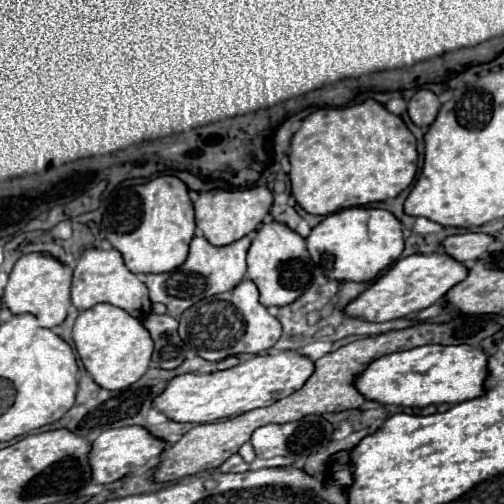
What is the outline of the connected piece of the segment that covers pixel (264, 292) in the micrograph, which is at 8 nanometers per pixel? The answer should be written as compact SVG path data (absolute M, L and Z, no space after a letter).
M273 221L257 231L257 237L253 239L247 253L245 277L257 285L261 293L259 301L265 307L283 307L299 299L311 283L311 271L313 271L313 261L307 253L305 239L299 237L295 231L291 231L287 225Z

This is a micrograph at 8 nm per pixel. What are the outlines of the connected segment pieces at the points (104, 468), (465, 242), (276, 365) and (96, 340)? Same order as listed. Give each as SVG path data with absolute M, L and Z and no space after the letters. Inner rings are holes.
M129 425L123 429L109 429L107 433L101 433L93 441L93 449L89 453L89 463L93 467L93 483L107 485L117 479L123 479L133 467L141 467L149 459L159 457L163 453L163 449L167 449L167 441L151 435L141 425Z
M465 233L465 235L451 235L443 241L443 251L461 263L471 263L483 257L497 239L487 233Z
M279 351L269 355L253 355L233 369L211 375L185 373L169 381L167 389L153 401L155 409L179 423L213 423L233 415L241 415L259 407L267 407L295 391L313 375L315 363L297 351Z
M99 303L79 313L73 327L73 341L87 373L103 389L127 389L127 385L133 385L139 381L139 377L143 377L151 363L153 341L149 331L141 325L139 319L109 303Z

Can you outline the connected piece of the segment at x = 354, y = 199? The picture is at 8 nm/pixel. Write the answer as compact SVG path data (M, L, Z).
M367 99L365 103L353 107L325 107L311 113L293 135L289 161L293 197L307 213L321 217L349 207L393 199L413 183L417 173L417 149L413 133L407 129L401 117L389 113L381 103L373 99Z

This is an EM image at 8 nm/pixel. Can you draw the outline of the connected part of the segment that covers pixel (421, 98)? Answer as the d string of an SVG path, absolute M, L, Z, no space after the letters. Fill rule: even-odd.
M421 89L411 97L407 113L417 127L429 127L431 121L435 121L439 109L441 109L441 103L437 95L427 89Z

